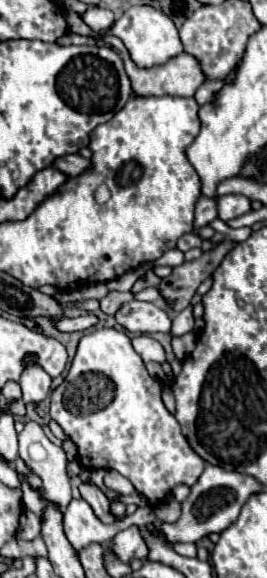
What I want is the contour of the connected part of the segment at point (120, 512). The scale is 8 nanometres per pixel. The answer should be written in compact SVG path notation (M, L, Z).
M102 488L102 492L106 494L106 498L110 500L110 514L116 518L116 520L122 520L126 516L126 504L120 500L120 494L110 490L110 488Z

